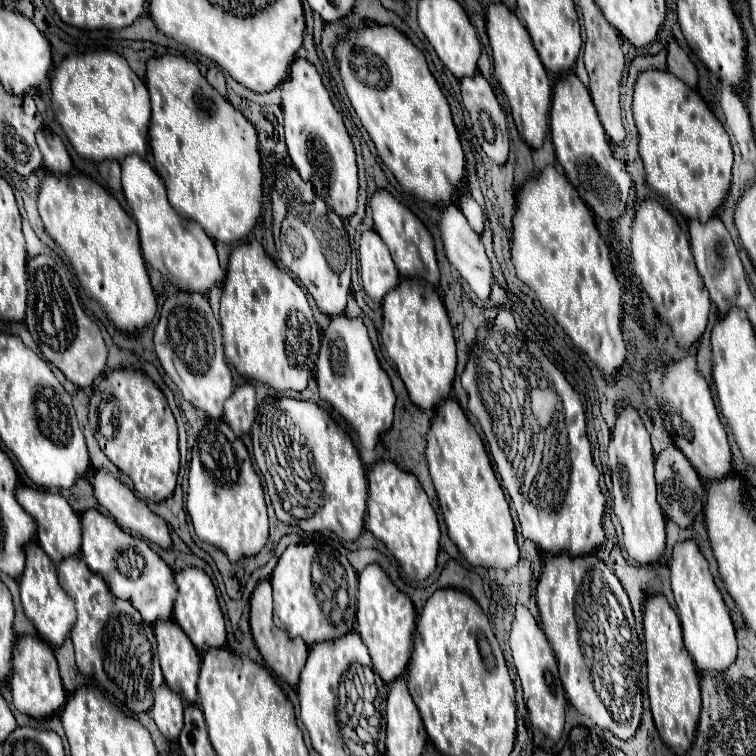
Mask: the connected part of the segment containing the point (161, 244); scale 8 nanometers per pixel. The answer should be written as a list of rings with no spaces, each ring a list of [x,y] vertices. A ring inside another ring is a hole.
[[[138,154],[126,156],[122,160],[122,188],[140,230],[144,260],[152,268],[160,270],[180,290],[208,294],[210,288],[224,276],[224,270],[218,264],[214,240],[200,228],[200,224],[174,212],[174,208],[168,204],[162,178]]]

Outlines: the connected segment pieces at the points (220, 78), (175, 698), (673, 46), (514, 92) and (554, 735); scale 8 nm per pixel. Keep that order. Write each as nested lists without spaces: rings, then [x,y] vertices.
[[[210,66],[208,68],[208,74],[206,74],[206,80],[222,94],[222,96],[226,96],[226,82],[224,82],[224,74],[216,68],[216,66]]]
[[[162,684],[156,690],[156,700],[154,700],[154,706],[150,712],[152,712],[152,718],[154,718],[156,726],[160,728],[160,732],[168,740],[176,740],[180,734],[180,728],[184,724],[182,696],[178,696],[178,692],[172,692],[172,688]]]
[[[674,38],[668,40],[668,70],[676,78],[680,78],[682,82],[686,82],[690,88],[696,88],[696,82],[698,82],[696,66],[688,58],[688,54],[676,44]]]
[[[504,2],[488,6],[486,32],[492,46],[494,76],[510,102],[516,128],[532,148],[540,148],[548,130],[548,110],[552,96],[550,76],[544,64],[540,64],[540,56],[536,56],[536,48],[532,48],[528,32],[524,32],[524,24],[520,24],[518,16]]]
[[[524,604],[516,606],[516,614],[514,614],[512,630],[510,630],[510,648],[512,648],[512,656],[514,656],[514,666],[518,670],[518,676],[520,676],[522,688],[524,688],[524,700],[528,706],[528,716],[530,716],[532,726],[542,730],[548,738],[558,740],[564,730],[566,694],[564,694],[564,686],[560,684],[554,652],[542,632],[542,628],[538,626],[538,622],[534,620],[534,616],[530,614],[530,610]]]

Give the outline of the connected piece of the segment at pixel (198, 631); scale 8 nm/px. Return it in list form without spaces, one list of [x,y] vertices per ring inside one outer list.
[[[188,566],[180,572],[176,572],[176,584],[178,584],[178,596],[174,602],[174,620],[176,624],[188,634],[188,638],[194,642],[198,650],[204,646],[214,646],[220,648],[226,644],[226,630],[224,630],[224,614],[218,604],[216,588],[210,580],[210,576],[194,566]]]

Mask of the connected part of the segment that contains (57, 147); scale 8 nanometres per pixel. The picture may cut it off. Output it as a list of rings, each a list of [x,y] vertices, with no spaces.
[[[40,128],[36,132],[36,142],[38,142],[38,148],[44,156],[44,166],[54,172],[54,174],[66,174],[70,172],[72,168],[72,160],[66,152],[66,146],[64,142],[60,140],[60,136],[52,134],[48,128]]]

